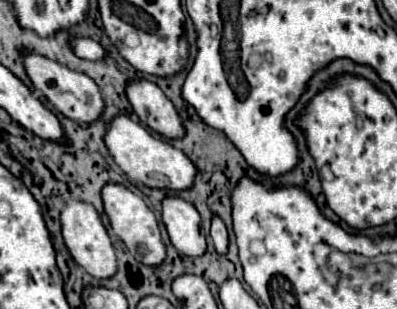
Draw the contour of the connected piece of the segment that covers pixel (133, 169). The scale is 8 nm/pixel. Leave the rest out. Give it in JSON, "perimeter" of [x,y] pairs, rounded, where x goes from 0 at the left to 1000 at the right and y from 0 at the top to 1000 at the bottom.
{"perimeter":[[[310,369],[290,375],[290,388],[280,395],[280,408],[270,421],[264,466],[270,466],[290,531],[325,576],[345,583],[350,595],[360,595],[370,608],[446,615],[446,621],[486,608],[486,589],[491,589],[491,570],[496,570],[496,544],[476,518],[476,505],[466,505],[456,485],[446,485],[426,460],[380,440],[355,401],[335,395],[325,375],[310,375]]]}

